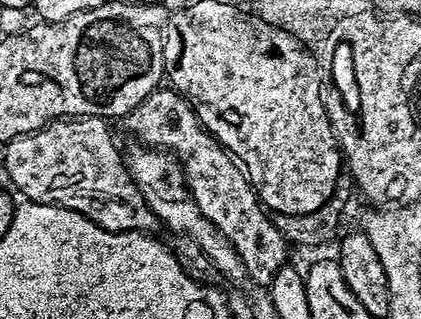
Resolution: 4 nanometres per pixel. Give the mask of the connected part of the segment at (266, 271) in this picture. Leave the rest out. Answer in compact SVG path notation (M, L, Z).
M170 88L154 90L127 115L125 125L129 133L139 137L136 139L142 145L174 153L183 165L187 187L197 208L201 208L201 216L205 216L205 220L215 225L233 244L245 264L247 278L255 281L256 287L270 287L275 273L288 265L289 244L260 202L242 165L203 128L186 98Z

